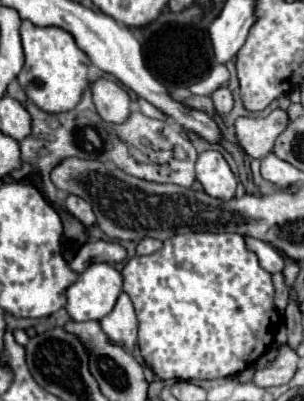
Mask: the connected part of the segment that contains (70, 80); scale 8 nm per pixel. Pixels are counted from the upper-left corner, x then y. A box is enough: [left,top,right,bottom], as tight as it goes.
[18,21,88,113]

